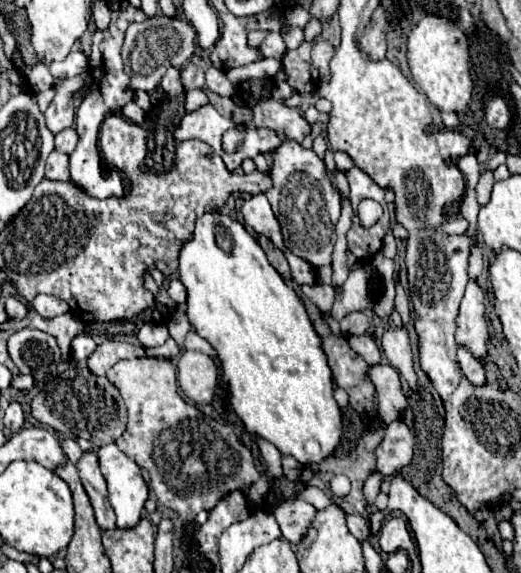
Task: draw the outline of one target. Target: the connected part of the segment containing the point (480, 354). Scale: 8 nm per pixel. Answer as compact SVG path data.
M471 281L465 289L459 315L457 315L457 331L455 341L459 347L465 347L475 359L485 365L487 357L487 319L485 319L485 305L483 305L483 291L481 287Z

